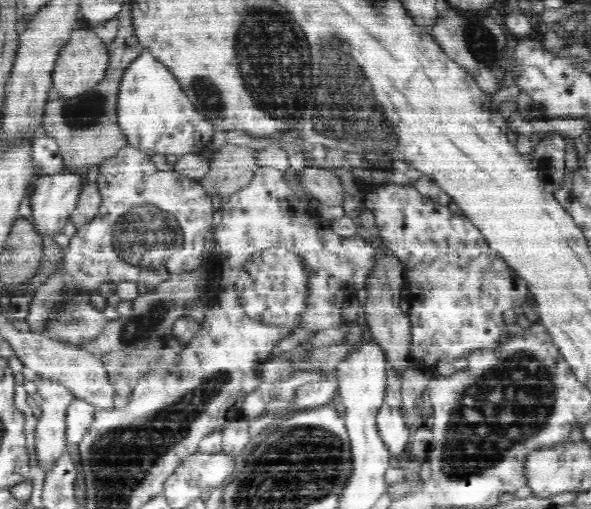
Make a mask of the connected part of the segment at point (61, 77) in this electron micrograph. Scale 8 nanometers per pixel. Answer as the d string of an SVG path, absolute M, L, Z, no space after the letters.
M82 24L79 29L74 29L69 43L58 53L57 61L54 63L55 69L51 74L53 77L52 86L57 89L61 98L75 97L89 92L105 78L109 68L109 60L108 47L96 35L93 28Z

